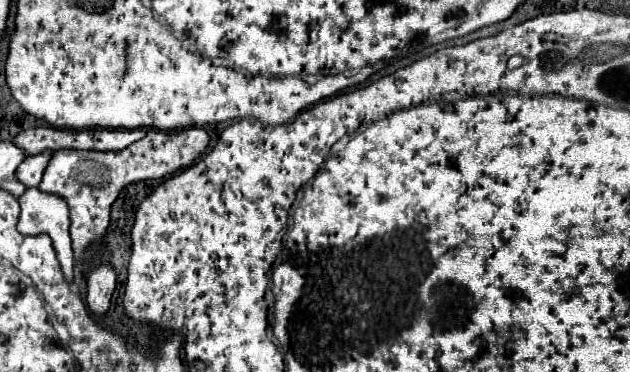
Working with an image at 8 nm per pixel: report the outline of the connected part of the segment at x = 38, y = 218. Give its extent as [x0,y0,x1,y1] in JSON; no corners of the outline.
[18,188,74,282]

